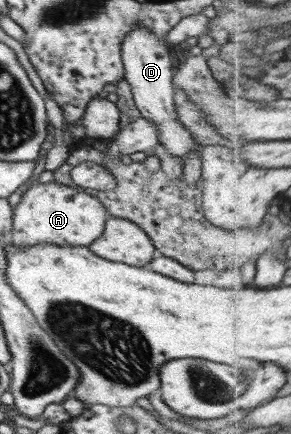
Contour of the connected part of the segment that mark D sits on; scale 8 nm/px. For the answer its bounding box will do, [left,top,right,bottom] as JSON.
[120,25,202,164]

